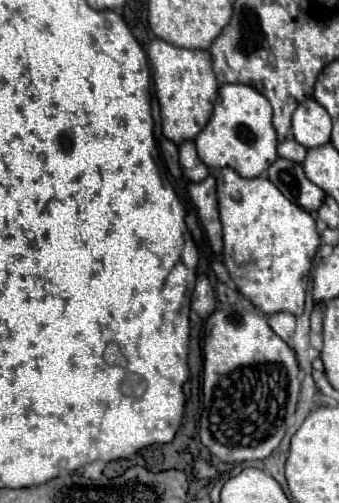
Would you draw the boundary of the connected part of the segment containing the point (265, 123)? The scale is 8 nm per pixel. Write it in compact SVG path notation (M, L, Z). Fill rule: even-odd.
M225 83L211 119L195 137L199 159L209 169L231 167L243 177L259 177L277 159L277 133L271 123L271 103L257 89L243 83Z

